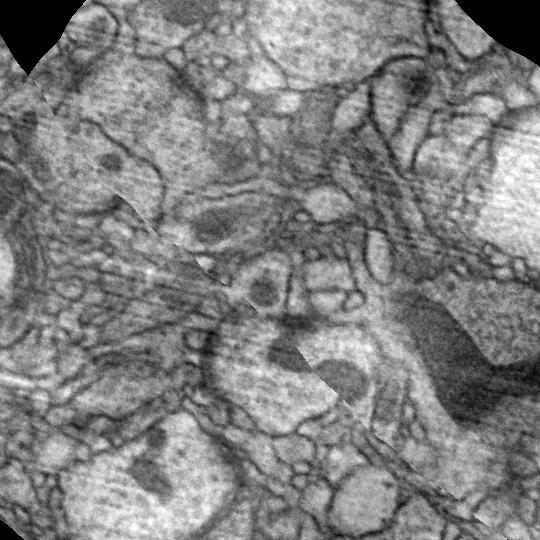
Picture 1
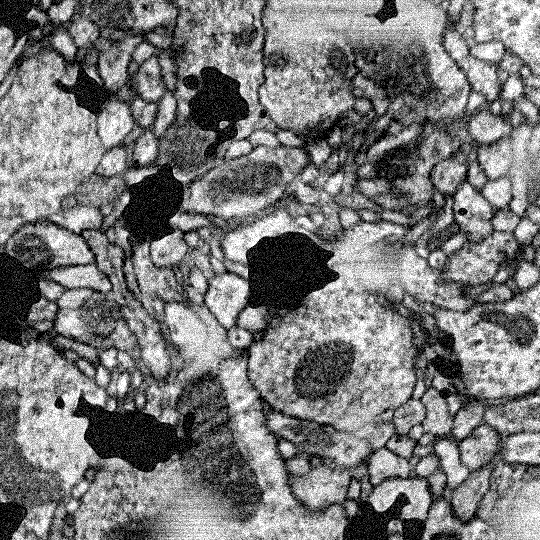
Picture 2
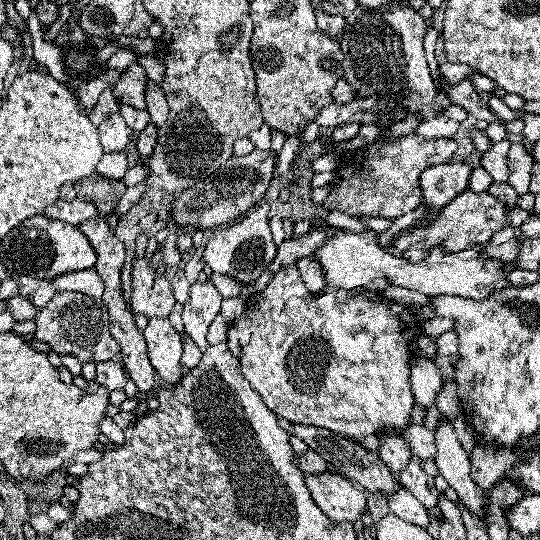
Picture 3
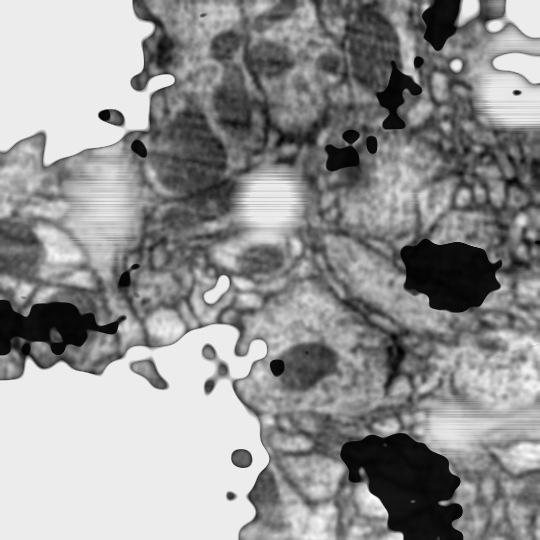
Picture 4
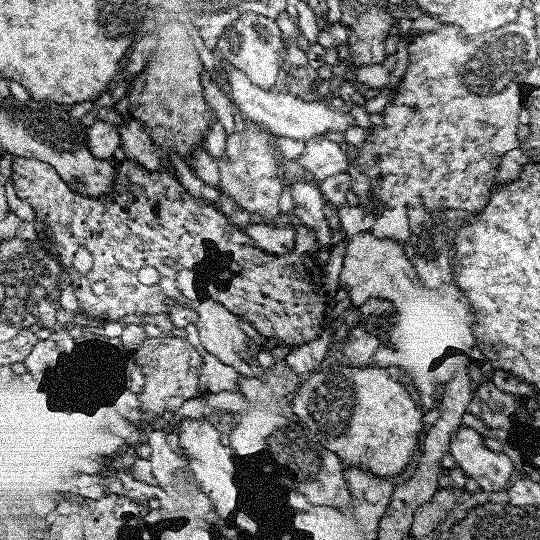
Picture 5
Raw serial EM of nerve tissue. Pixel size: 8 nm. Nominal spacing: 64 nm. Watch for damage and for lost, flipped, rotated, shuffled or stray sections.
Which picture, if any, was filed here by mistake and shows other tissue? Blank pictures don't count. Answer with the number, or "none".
5

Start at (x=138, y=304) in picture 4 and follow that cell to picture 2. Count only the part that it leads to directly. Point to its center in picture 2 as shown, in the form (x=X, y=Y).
(x=152, y=281)

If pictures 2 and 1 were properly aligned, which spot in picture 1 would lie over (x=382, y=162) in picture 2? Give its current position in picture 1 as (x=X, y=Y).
(x=96, y=268)

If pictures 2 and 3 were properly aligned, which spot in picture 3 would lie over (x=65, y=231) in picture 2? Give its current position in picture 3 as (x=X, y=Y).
(x=66, y=225)

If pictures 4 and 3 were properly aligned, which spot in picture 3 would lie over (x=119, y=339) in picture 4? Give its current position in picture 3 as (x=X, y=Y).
(x=123, y=348)

